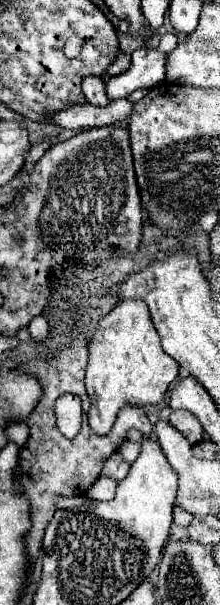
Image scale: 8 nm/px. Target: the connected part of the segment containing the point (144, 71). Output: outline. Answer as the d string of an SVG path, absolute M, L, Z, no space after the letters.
M166 34L160 40L160 46L154 50L134 50L132 66L128 72L111 77L106 82L106 94L110 100L126 98L138 88L152 88L164 82L164 52L170 52L176 46L176 36Z

